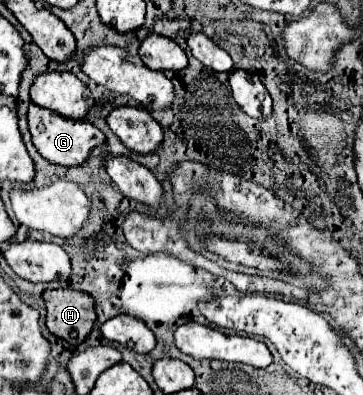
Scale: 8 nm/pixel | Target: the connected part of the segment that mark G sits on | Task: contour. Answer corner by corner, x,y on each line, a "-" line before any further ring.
30,103
30,107
28,107
28,127
30,127
32,143
38,149
38,153
54,165
64,165
64,167
82,165
88,159
90,151
104,143
102,131
98,127
94,127
92,123
64,117
52,109
44,109
34,103

